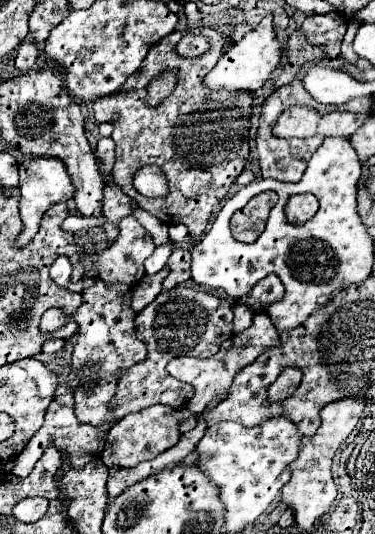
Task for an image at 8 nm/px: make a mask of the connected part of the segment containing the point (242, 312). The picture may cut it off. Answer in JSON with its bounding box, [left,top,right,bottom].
[233,303,253,333]

